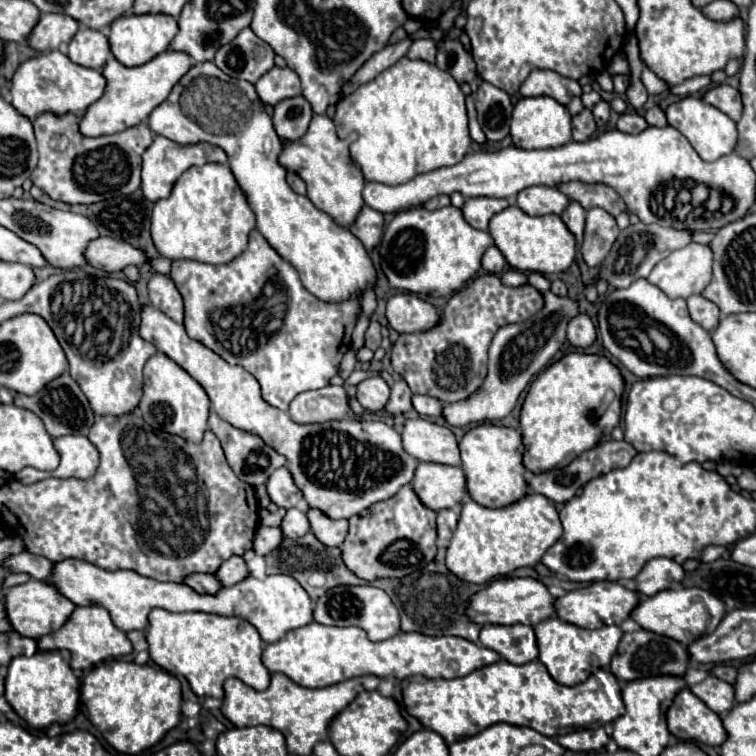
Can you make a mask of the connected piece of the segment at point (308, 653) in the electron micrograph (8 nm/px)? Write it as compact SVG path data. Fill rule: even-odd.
M316 621L288 631L280 641L268 643L262 653L262 663L272 673L284 673L294 683L302 687L328 687L340 683L344 679L360 677L360 675L376 675L376 677L428 677L428 679L454 679L464 677L484 665L496 663L500 655L492 649L478 647L466 639L458 637L442 637L430 639L428 635L418 633L398 633L386 641L372 643L360 627L328 627Z

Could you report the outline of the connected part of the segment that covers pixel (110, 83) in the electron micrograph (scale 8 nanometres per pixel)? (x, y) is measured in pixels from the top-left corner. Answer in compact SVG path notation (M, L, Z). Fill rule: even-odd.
M164 51L150 63L144 63L142 67L122 67L122 63L110 57L102 69L102 75L106 79L104 95L84 111L78 125L80 133L84 137L104 137L126 131L142 123L152 113L152 109L168 97L174 83L178 83L178 79L188 69L190 69L190 57L178 51Z

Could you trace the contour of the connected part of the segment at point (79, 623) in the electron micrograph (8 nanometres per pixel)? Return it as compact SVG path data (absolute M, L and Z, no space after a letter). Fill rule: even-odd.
M90 605L90 607L76 607L72 611L72 615L68 617L68 621L56 633L40 637L38 639L38 649L40 651L68 649L70 655L72 655L72 659L70 659L72 669L92 669L100 661L106 661L110 657L128 655L132 651L132 645L130 645L126 633L116 629L116 625L112 623L112 619L110 619L110 615L104 607Z

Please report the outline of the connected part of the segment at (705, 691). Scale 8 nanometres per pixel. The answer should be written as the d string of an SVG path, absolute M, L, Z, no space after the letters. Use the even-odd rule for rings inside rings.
M708 675L698 685L690 685L690 691L718 715L730 711L730 707L734 705L734 687L712 675Z

